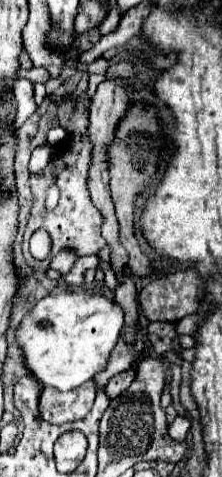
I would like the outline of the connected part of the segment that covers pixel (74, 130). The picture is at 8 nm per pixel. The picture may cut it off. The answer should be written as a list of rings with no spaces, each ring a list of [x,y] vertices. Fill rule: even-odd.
[[[83,95],[75,109],[73,109],[69,99],[57,109],[57,121],[61,127],[65,127],[65,131],[69,135],[69,143],[65,145],[67,151],[57,153],[55,163],[47,167],[45,175],[41,175],[41,177],[31,175],[31,189],[35,193],[35,203],[31,209],[31,217],[29,217],[25,235],[23,235],[23,257],[35,269],[47,271],[49,261],[63,249],[73,249],[77,255],[97,255],[105,247],[105,239],[101,237],[101,213],[91,203],[91,197],[87,191],[87,171],[89,171],[89,161],[91,161],[91,141],[87,137],[87,123],[89,123],[87,107],[89,107],[89,99],[87,99],[87,95]],[[53,169],[57,171],[55,183],[61,191],[61,199],[59,199],[59,207],[55,207],[53,211],[45,211],[45,205],[43,205],[45,203],[45,189],[53,183],[53,175],[51,175]],[[39,227],[45,229],[51,237],[51,253],[49,253],[49,259],[45,259],[45,261],[37,261],[29,253],[29,237]]]

